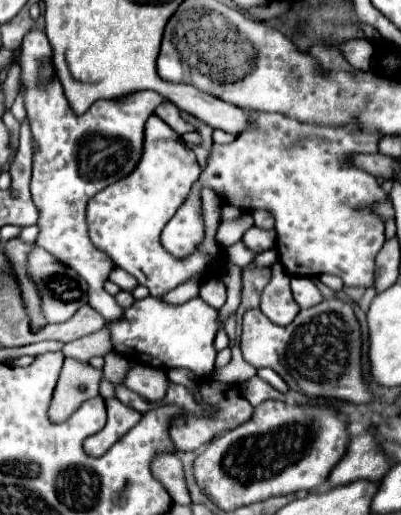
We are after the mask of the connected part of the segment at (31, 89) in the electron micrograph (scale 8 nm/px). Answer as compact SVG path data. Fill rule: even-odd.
M31 29L23 37L19 83L25 89L25 111L33 139L39 147L33 153L31 175L31 197L39 211L39 235L35 243L49 251L57 261L75 269L89 285L89 305L107 321L115 321L121 317L123 309L103 289L103 283L113 269L113 261L89 241L85 205L95 193L135 169L143 149L143 125L147 117L153 115L155 107L165 101L165 97L153 91L137 91L125 101L95 101L83 115L75 115L69 109L57 77L45 87L37 85L39 61L51 55L53 53L45 31Z

